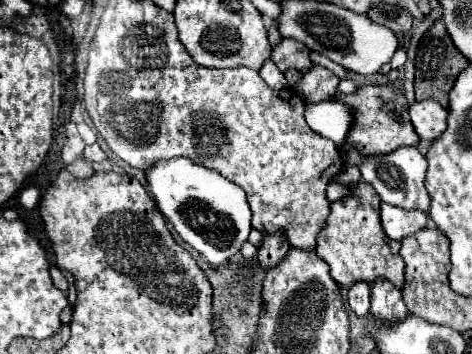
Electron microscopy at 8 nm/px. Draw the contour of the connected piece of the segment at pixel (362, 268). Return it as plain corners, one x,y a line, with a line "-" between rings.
355,184
349,194
331,204
325,226
317,234
317,254
329,264
331,278
349,288
355,282
375,282
377,276
387,278
397,288
403,286
403,260
399,256
399,242
389,240
381,228
381,200
377,192
365,184

